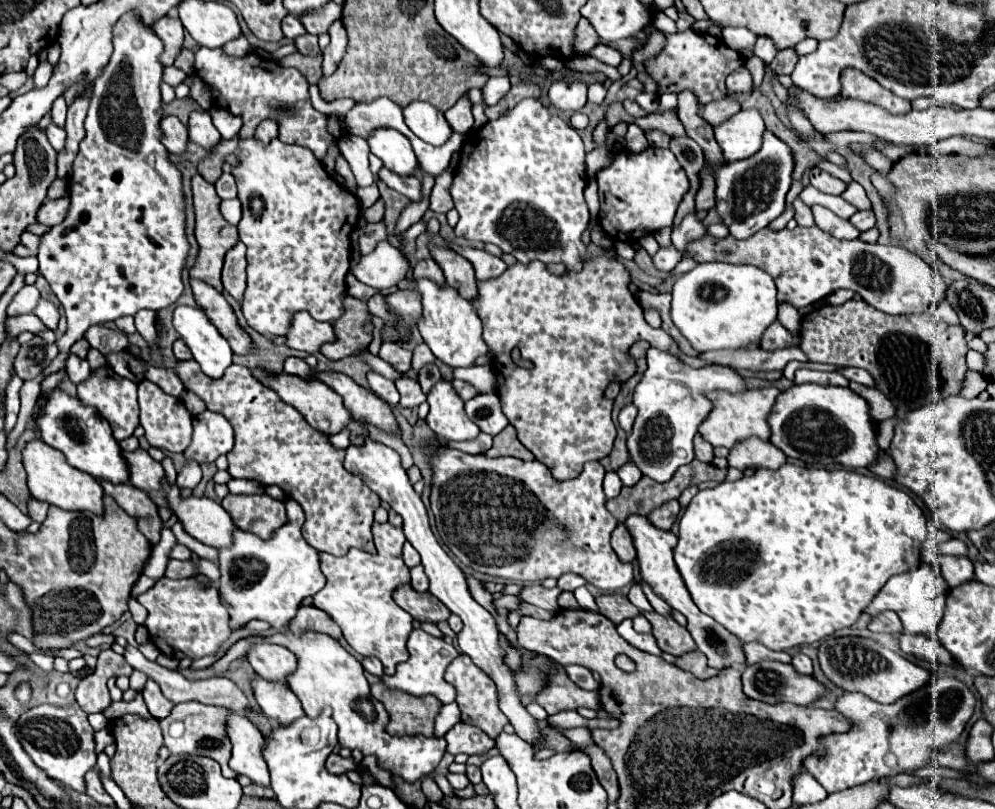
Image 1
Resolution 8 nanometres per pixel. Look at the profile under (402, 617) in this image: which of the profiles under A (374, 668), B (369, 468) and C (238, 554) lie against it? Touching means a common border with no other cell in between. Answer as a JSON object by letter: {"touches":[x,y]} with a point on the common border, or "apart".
{"A":{"touches":[379,660]},"B":{"touches":[404,534]},"C":{"touches":[323,574]}}

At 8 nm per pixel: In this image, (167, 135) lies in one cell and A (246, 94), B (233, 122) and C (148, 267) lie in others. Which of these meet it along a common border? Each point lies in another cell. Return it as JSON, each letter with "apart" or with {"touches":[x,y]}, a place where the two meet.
{"A":"apart","B":"apart","C":{"touches":[160,135]}}

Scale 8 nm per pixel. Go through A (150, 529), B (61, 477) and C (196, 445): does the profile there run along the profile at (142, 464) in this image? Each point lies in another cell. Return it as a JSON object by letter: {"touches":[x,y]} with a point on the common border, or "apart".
{"A":{"touches":[136,487]},"B":"apart","C":"apart"}

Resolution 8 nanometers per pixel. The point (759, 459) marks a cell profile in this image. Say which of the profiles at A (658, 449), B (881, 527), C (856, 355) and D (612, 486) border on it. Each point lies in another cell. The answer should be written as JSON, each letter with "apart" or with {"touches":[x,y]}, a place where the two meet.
{"A":"apart","B":{"touches":[772,468]},"C":"apart","D":"apart"}

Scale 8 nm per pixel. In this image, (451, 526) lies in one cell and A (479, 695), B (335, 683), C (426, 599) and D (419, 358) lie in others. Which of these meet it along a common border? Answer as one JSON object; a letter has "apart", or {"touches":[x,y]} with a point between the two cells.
{"A":"apart","B":"apart","C":"apart","D":"apart"}

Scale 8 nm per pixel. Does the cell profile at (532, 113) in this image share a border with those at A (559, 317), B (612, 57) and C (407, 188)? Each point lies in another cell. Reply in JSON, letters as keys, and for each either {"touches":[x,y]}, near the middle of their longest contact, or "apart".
{"A":{"touches":[531,261]},"B":"apart","C":"apart"}

